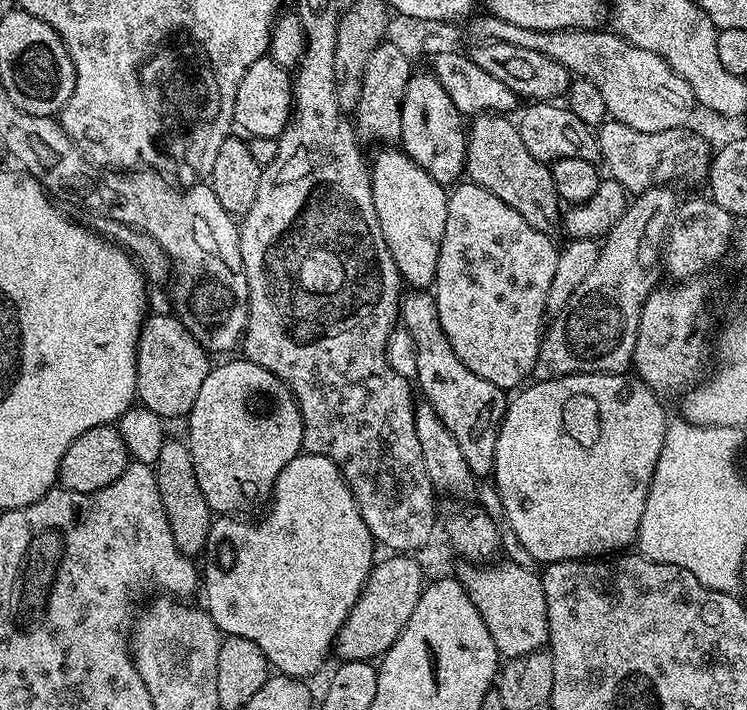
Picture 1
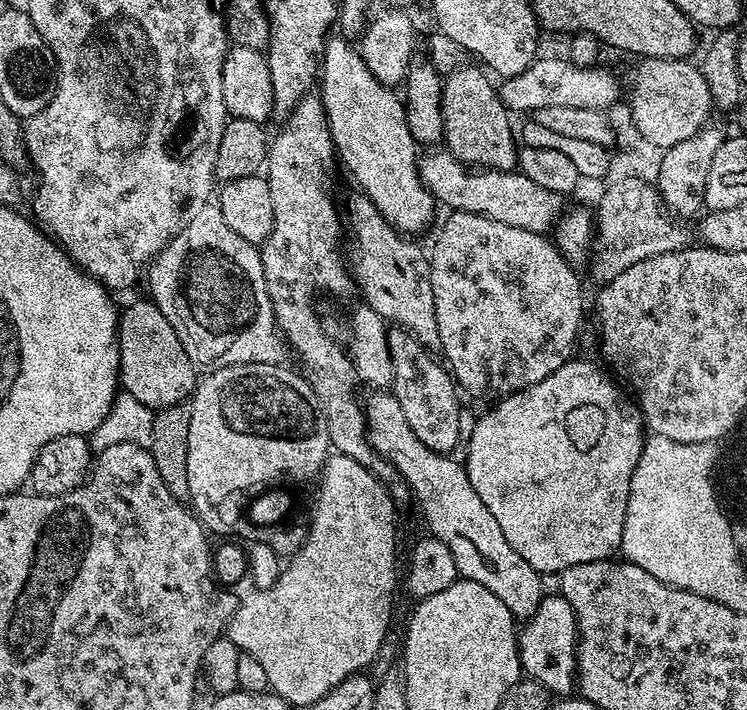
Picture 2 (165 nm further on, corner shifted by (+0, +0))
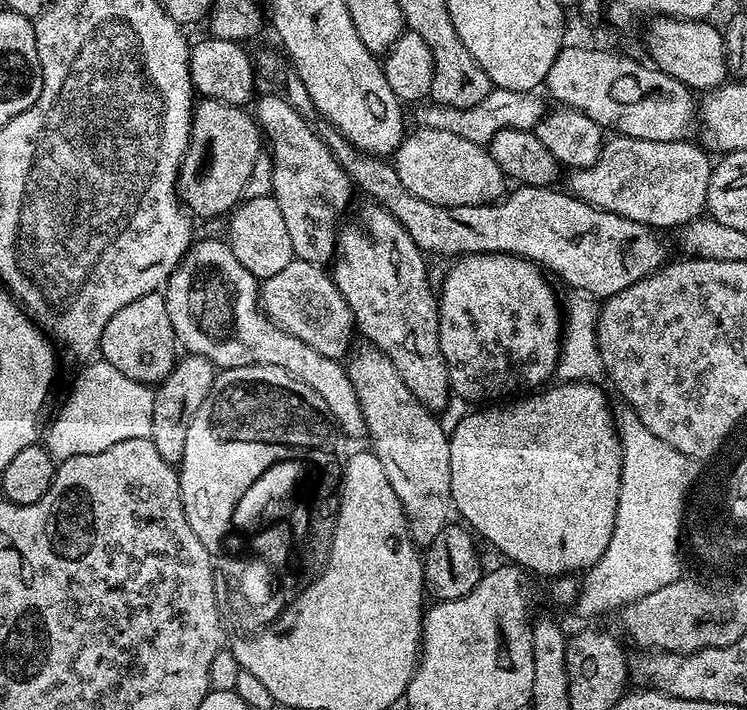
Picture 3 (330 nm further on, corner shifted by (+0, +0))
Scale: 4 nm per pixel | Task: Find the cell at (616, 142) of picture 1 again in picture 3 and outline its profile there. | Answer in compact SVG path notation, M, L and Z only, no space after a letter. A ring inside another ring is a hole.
M493 87L492 92L486 94L486 98L482 98L482 102L478 102L478 106L451 108L445 104L429 103L429 108L421 110L419 123L425 128L450 130L450 134L458 134L458 138L467 138L470 142L487 146L494 138L494 134L498 134L498 130L526 130L527 132L535 130L538 122L542 122L546 111L546 105L544 105L545 97L543 95L540 97L540 94L536 90L527 92L526 90L506 90L505 88Z

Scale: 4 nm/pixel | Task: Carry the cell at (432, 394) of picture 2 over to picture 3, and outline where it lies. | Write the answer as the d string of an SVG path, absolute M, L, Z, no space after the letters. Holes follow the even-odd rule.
M364 202L364 205L354 212L339 225L336 233L336 250L330 264L332 280L338 286L342 298L346 298L350 306L355 327L359 331L360 328L364 331L363 339L390 358L390 362L398 370L399 377L406 382L406 386L422 406L432 413L439 413L439 408L444 408L448 404L450 385L446 358L442 358L440 349L438 296L434 291L434 284L428 281L425 253L380 204Z

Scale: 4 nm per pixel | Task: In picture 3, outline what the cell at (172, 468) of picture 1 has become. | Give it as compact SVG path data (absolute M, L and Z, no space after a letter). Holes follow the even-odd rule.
M188 354L177 359L170 374L155 389L154 422L150 426L150 439L158 454L162 454L168 464L178 466L182 462L186 450L186 434L190 434L190 422L194 422L194 414L198 414L198 406L206 402L217 375L215 364L201 356Z

